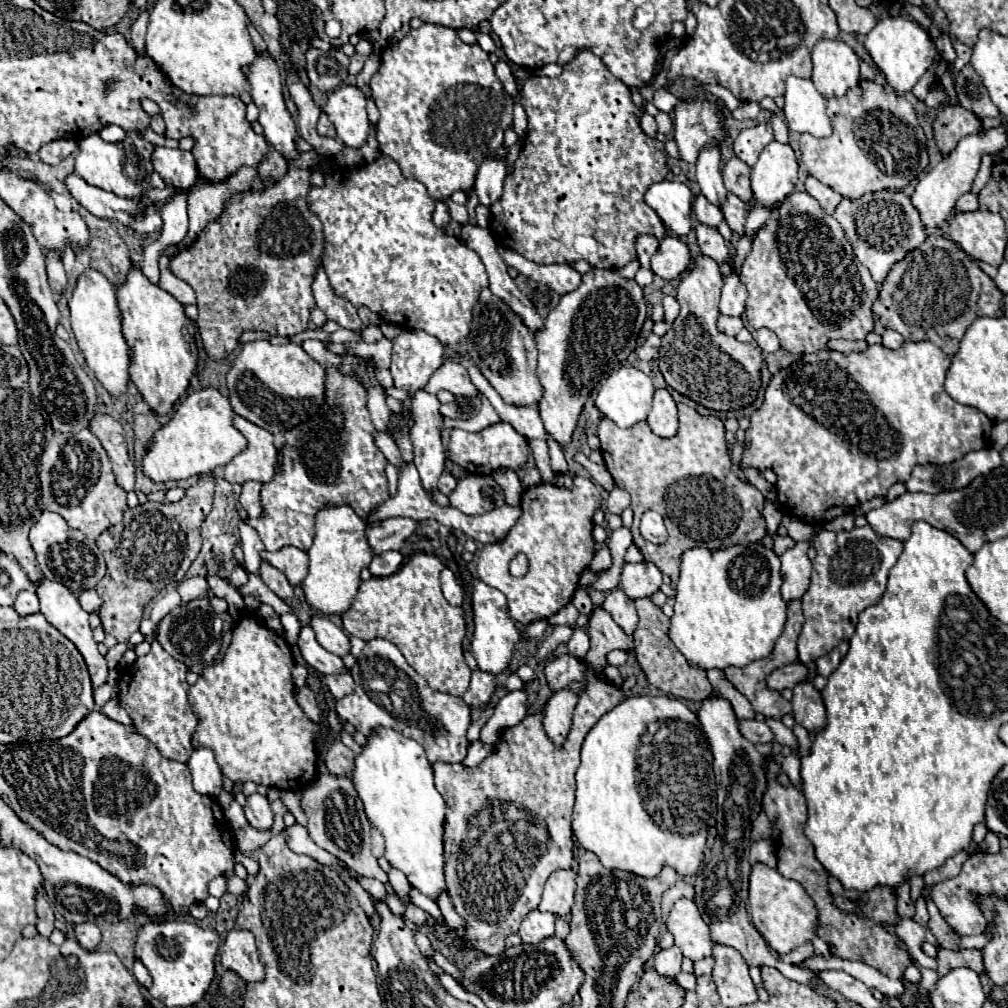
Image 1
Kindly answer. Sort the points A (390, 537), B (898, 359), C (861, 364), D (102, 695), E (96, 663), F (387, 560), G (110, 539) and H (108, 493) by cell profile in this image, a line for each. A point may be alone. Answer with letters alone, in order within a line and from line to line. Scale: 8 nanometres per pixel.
A
B C
D
E
F
G
H

